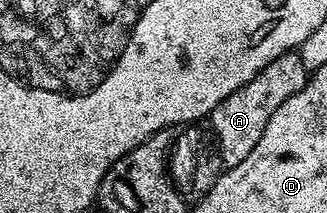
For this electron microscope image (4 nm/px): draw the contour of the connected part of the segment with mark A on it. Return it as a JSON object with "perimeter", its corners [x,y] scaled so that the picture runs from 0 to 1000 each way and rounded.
{"perimeter":[[[911,239],[875,244],[835,272],[823,310],[810,310],[749,404],[713,423],[700,460],[688,460],[648,516],[639,549],[642,615],[670,685],[670,732],[694,789],[719,789],[725,761],[740,761],[768,718],[774,685],[810,629],[810,592],[823,592],[823,554],[872,479],[872,460],[896,460],[908,423],[939,394],[945,329],[933,291],[920,291]]]}

